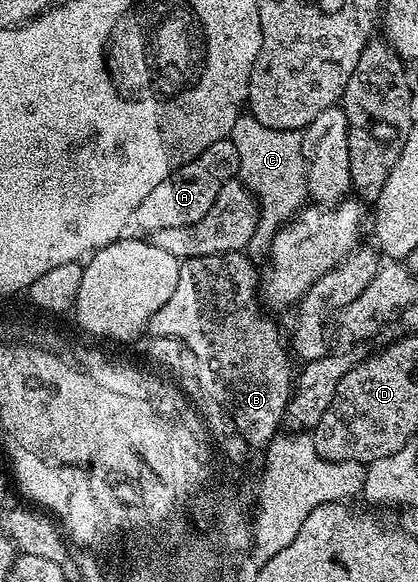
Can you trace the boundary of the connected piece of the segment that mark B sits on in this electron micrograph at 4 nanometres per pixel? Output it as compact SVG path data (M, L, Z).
M239 251L184 260L179 269L175 293L171 293L167 305L163 305L163 309L151 317L148 334L155 339L175 337L183 341L191 353L195 353L195 382L219 406L229 410L237 434L246 440L250 448L256 449L272 443L282 430L281 419L283 423L291 398L291 375L289 379L289 355L285 352L281 331L273 324L272 317L265 315L266 308L259 294L259 271L257 275L252 261L248 254Z

